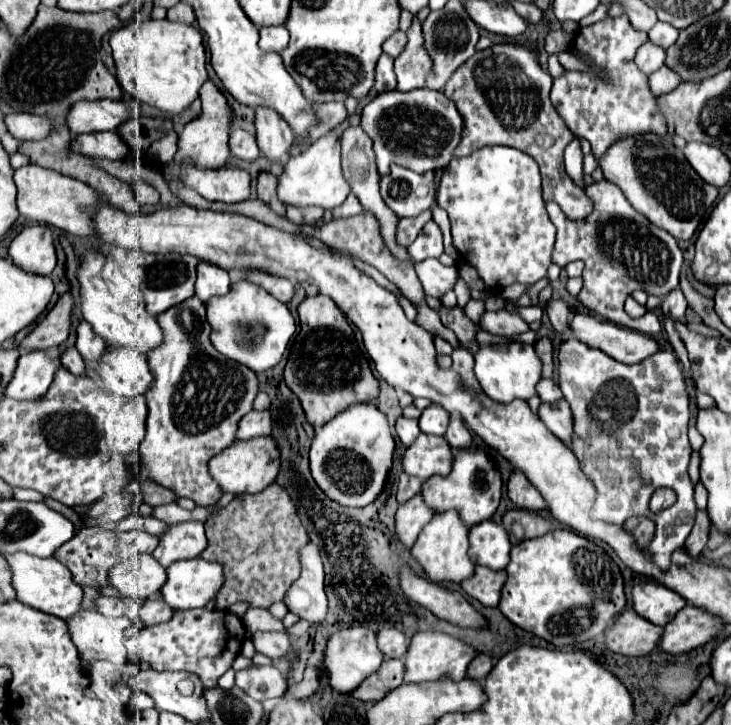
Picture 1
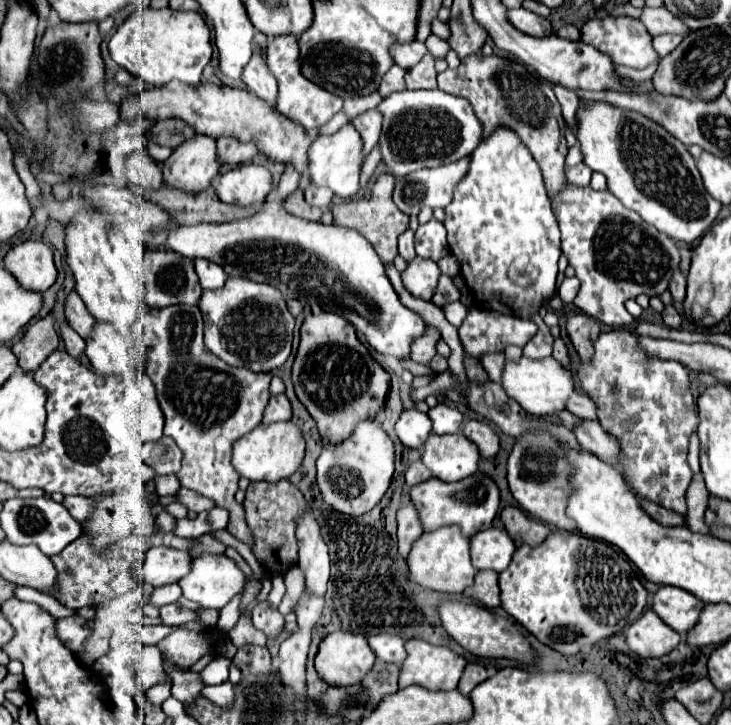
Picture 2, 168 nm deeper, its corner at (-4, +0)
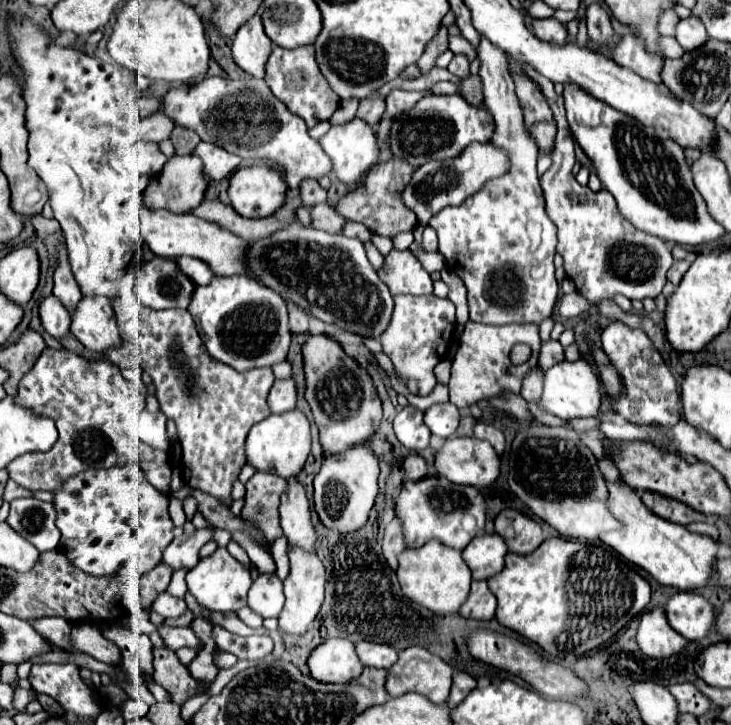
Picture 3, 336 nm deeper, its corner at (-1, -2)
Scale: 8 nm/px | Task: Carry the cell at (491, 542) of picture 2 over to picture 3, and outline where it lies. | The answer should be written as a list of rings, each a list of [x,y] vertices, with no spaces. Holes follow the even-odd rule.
[[[497,533],[477,535],[477,539],[463,549],[463,559],[473,571],[473,579],[489,579],[497,575],[503,569],[505,555],[505,541]]]

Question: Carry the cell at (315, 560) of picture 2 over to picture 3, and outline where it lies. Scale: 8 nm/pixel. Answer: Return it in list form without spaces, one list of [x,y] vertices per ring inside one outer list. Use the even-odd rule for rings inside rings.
[[[297,477],[287,479],[287,483],[289,489],[285,491],[285,495],[281,495],[279,507],[279,523],[283,535],[293,545],[299,545],[303,549],[315,549],[317,535],[311,525],[311,511],[305,497],[305,487],[297,481]]]

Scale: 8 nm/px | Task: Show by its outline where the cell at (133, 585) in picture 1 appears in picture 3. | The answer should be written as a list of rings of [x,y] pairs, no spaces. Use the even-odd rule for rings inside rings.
[[[197,529],[195,535],[181,535],[175,537],[173,543],[163,551],[163,563],[171,565],[173,569],[191,569],[199,561],[199,549],[213,539],[213,529]]]

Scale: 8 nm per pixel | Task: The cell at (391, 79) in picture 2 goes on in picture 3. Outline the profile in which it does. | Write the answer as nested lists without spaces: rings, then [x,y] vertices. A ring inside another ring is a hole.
[[[395,89],[387,95],[387,117],[393,119],[393,115],[401,115],[401,111],[409,111],[413,103],[423,99],[425,95],[431,95],[431,91],[401,91]]]

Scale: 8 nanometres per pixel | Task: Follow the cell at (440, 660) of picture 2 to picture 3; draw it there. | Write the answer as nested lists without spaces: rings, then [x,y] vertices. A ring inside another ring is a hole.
[[[409,647],[403,649],[399,653],[397,663],[387,671],[387,681],[385,681],[385,689],[391,697],[399,697],[405,693],[419,693],[425,695],[429,701],[441,705],[447,701],[449,697],[449,689],[451,689],[451,677],[453,677],[453,669],[441,661],[439,657],[431,655],[427,649],[423,647]]]

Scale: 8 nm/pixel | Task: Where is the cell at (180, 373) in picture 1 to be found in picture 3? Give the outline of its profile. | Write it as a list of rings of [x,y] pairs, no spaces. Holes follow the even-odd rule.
[[[119,297],[115,299],[113,309],[123,344],[119,348],[108,349],[107,358],[122,370],[124,355],[133,354],[137,355],[137,359],[143,359],[141,367],[151,375],[157,387],[161,411],[177,425],[183,449],[181,467],[185,483],[225,501],[231,495],[233,481],[245,465],[245,437],[249,429],[271,413],[267,395],[275,381],[273,371],[269,367],[259,367],[239,373],[213,359],[205,351],[189,311],[155,311],[141,303],[123,305]],[[132,345],[137,347],[137,354],[130,351]]]

